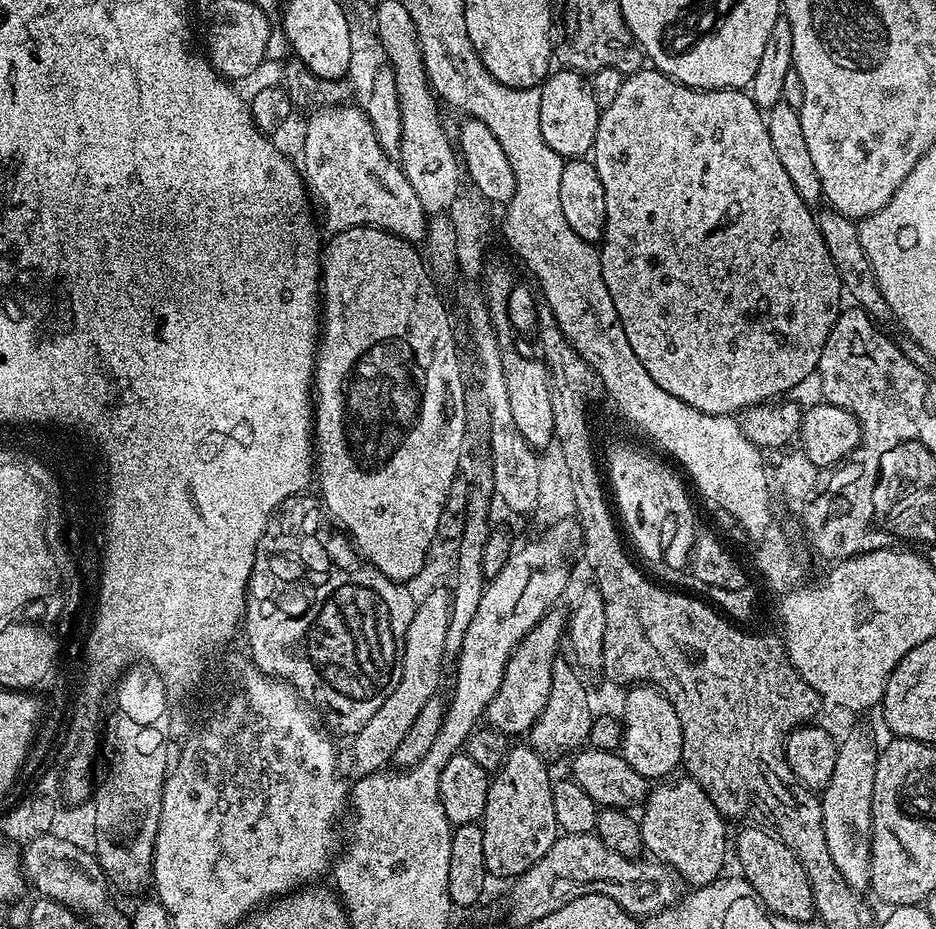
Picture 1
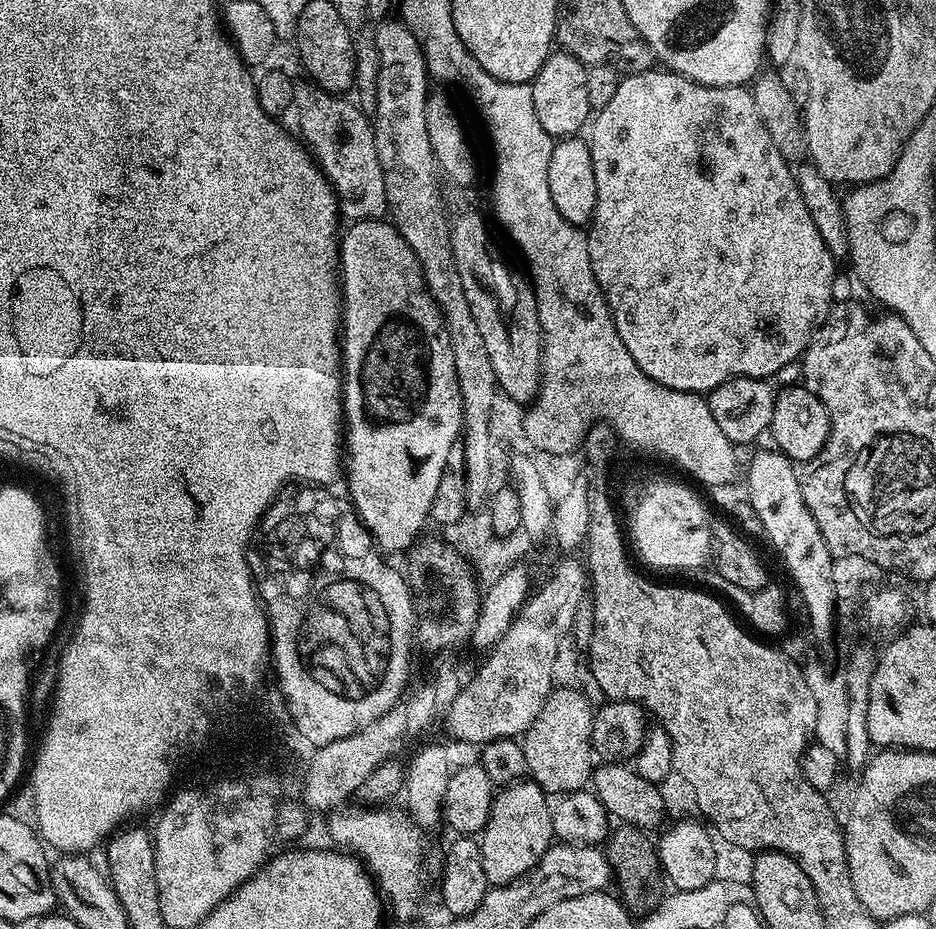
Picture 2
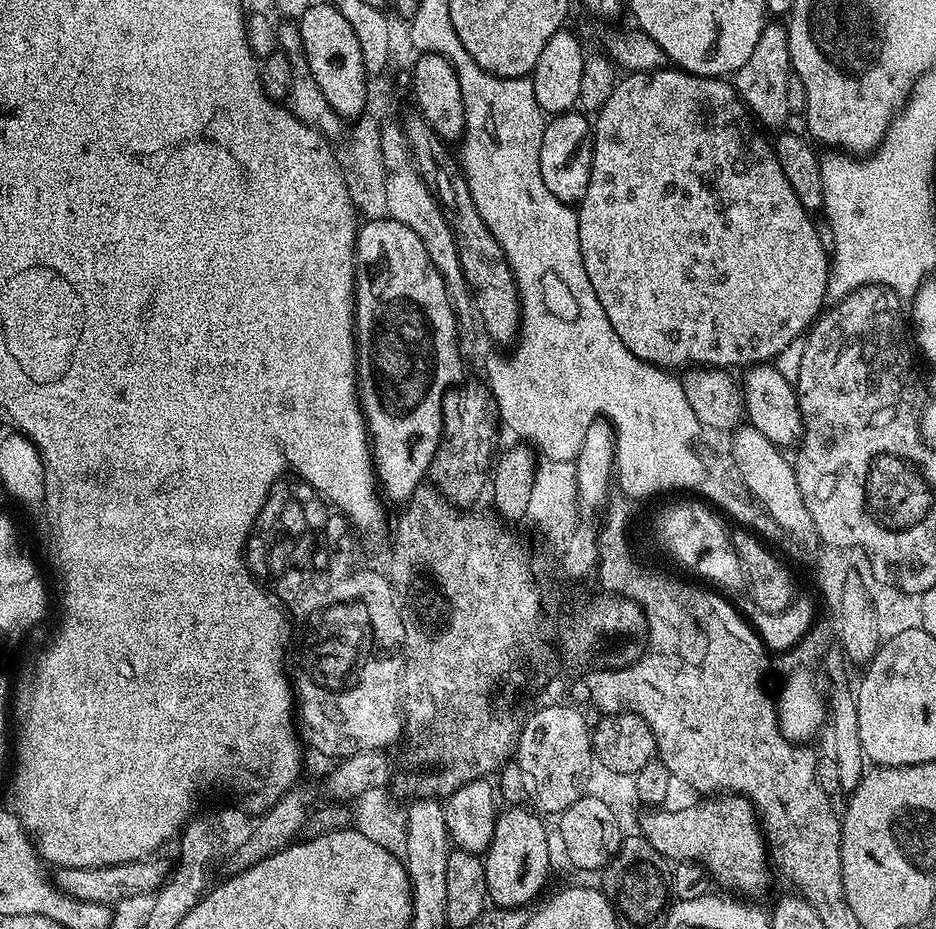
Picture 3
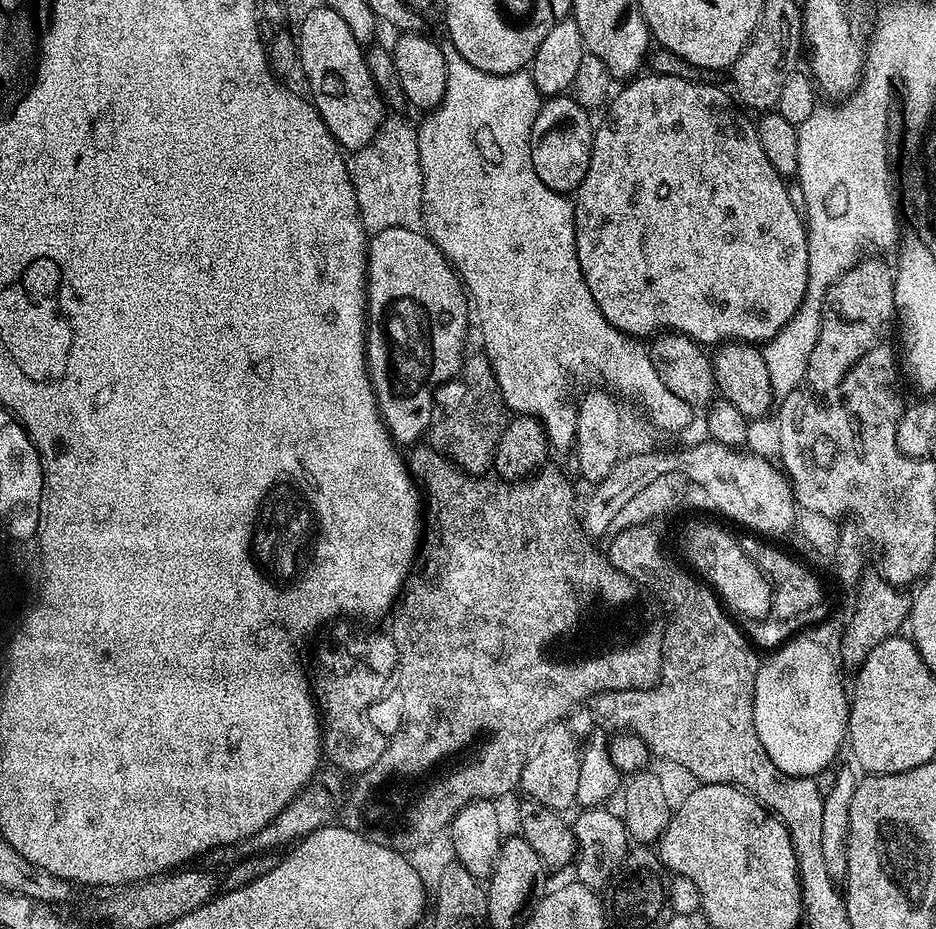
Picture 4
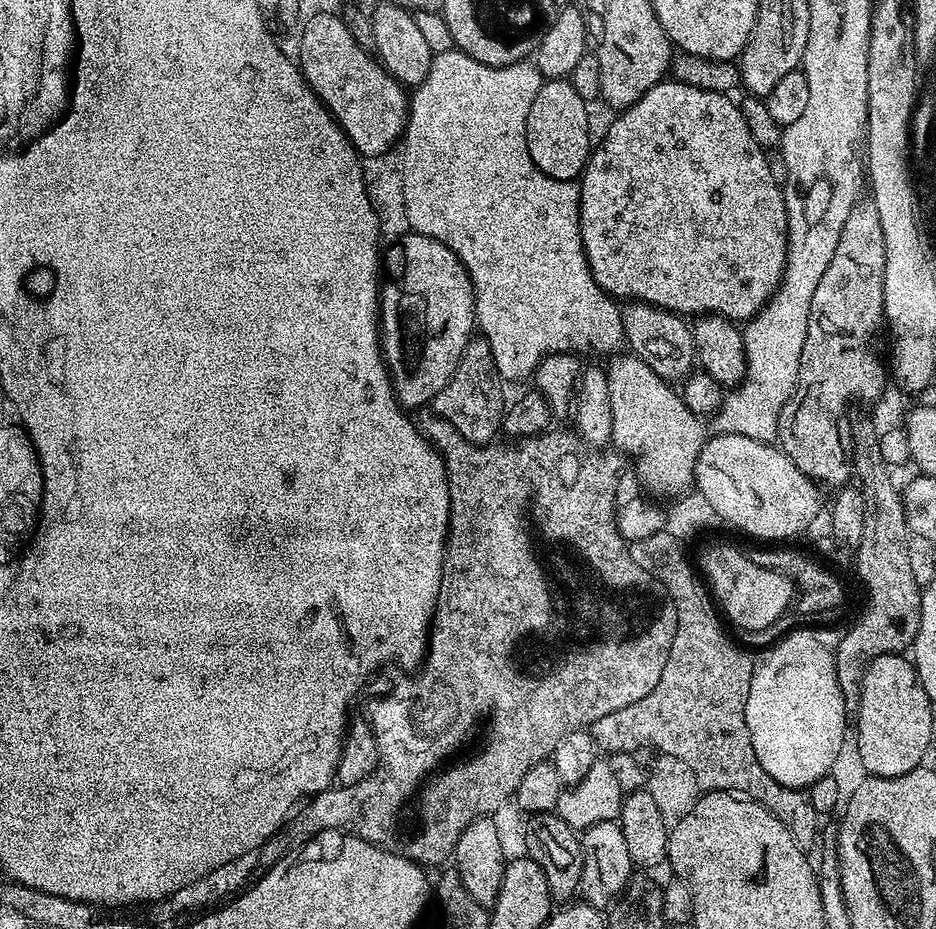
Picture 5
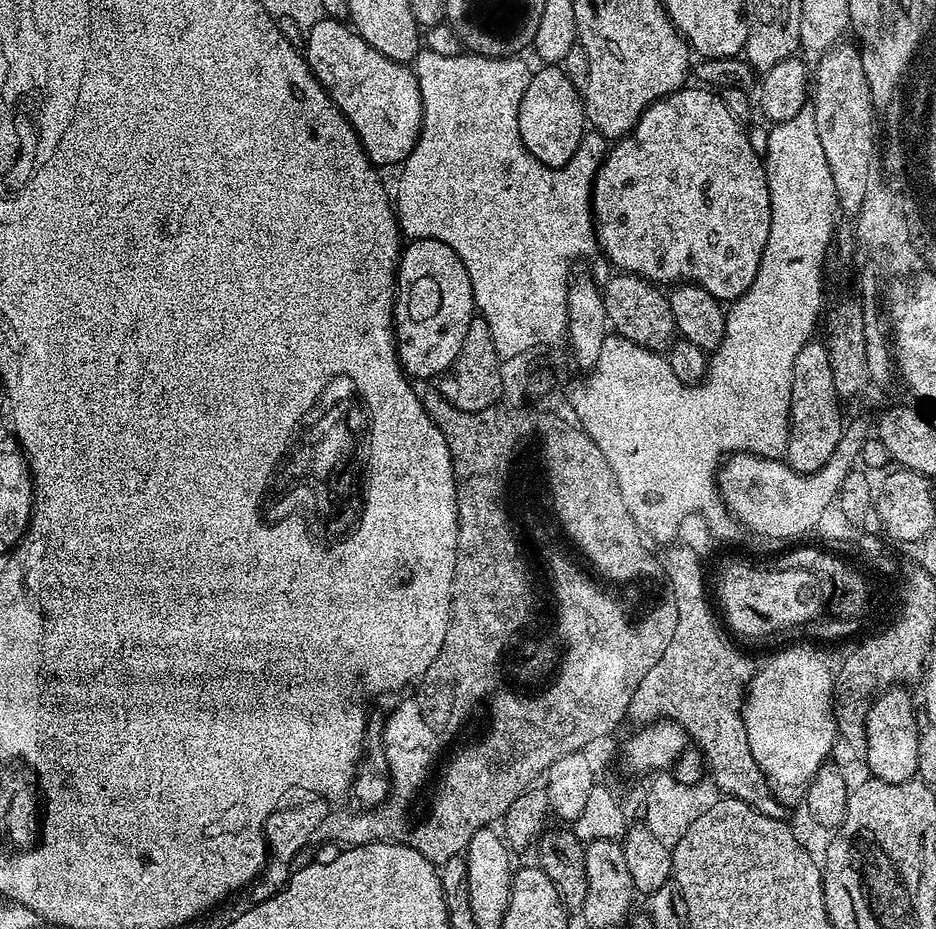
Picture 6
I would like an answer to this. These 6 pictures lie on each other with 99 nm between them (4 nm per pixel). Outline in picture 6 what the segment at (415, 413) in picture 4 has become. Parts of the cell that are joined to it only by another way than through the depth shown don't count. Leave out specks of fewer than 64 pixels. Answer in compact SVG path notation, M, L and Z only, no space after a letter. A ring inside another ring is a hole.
M413 240L401 251L396 270L394 331L400 364L413 381L443 376L462 350L462 338L466 338L475 307L470 274L446 242Z

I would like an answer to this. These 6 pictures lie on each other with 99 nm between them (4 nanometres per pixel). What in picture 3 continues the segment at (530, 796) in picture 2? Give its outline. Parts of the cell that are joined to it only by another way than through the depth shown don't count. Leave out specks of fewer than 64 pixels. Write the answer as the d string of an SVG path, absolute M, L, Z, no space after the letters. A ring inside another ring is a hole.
M508 806L496 817L494 838L488 851L483 853L482 859L486 870L486 890L488 899L498 908L523 908L530 904L548 880L548 832L544 824L532 812L527 812L520 806Z

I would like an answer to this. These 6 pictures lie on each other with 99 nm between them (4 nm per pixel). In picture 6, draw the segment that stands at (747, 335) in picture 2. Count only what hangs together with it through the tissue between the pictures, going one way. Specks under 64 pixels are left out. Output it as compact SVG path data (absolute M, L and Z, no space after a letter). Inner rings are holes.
M685 86L669 96L654 102L640 116L639 122L632 127L627 136L621 136L616 144L607 149L600 161L600 169L592 182L592 214L596 229L596 243L599 251L613 264L613 269L632 272L643 280L650 280L657 286L675 286L681 282L696 284L704 288L721 302L738 299L747 290L758 274L758 266L762 262L762 254L766 246L766 238L770 238L770 190L761 153L756 153L750 137L744 133L741 121L726 108L722 98L704 86Z

